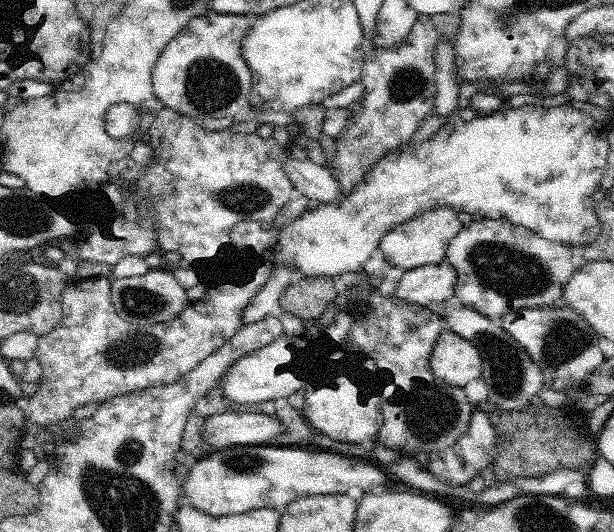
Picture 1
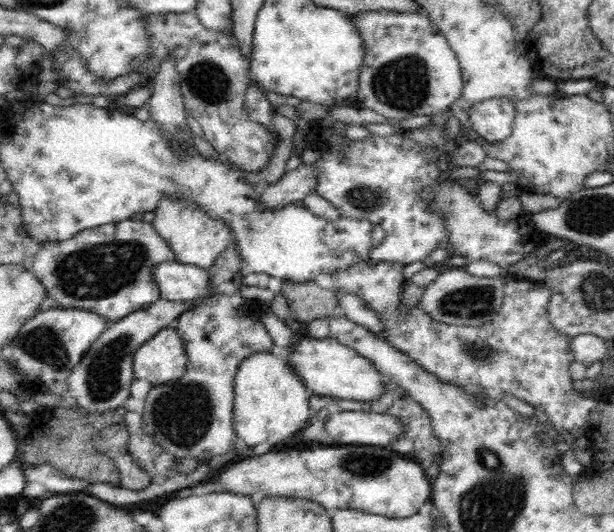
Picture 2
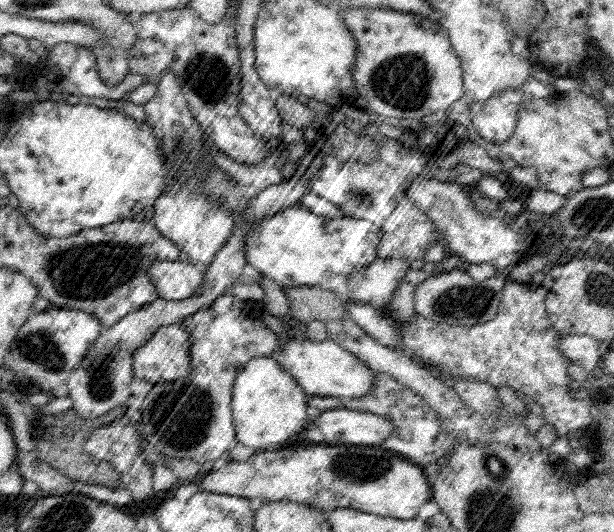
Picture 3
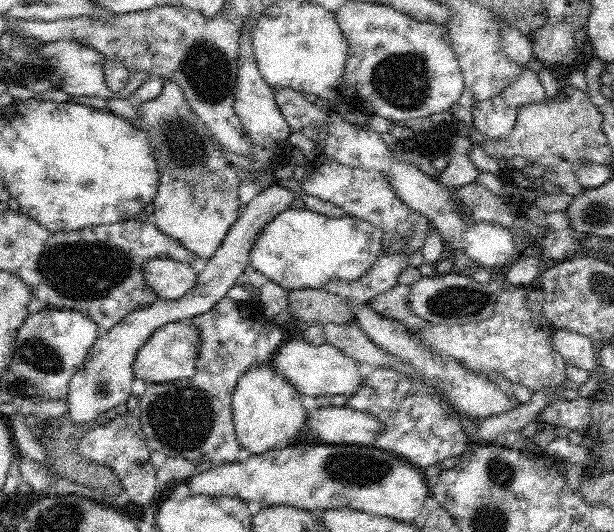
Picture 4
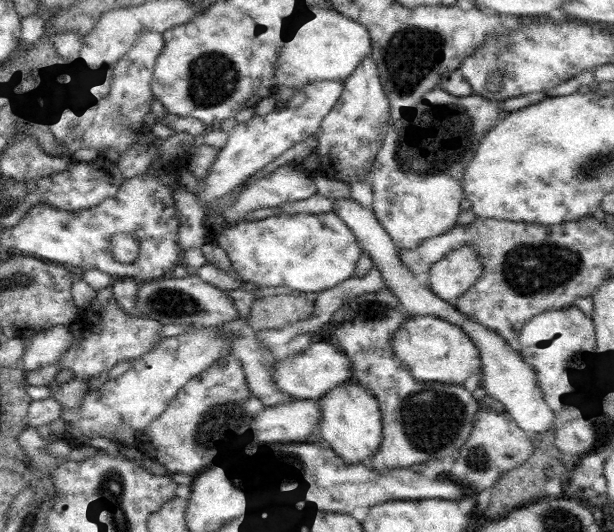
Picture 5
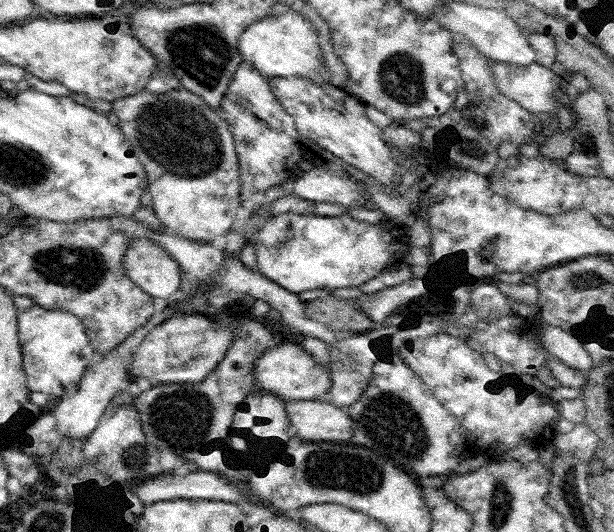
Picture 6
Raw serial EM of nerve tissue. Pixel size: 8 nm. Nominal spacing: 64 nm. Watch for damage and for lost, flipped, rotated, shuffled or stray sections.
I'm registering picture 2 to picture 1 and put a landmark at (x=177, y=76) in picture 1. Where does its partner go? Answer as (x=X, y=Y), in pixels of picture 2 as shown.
(x=436, y=76)

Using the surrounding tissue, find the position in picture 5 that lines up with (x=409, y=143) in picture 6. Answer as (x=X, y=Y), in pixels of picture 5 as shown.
(x=204, y=143)

